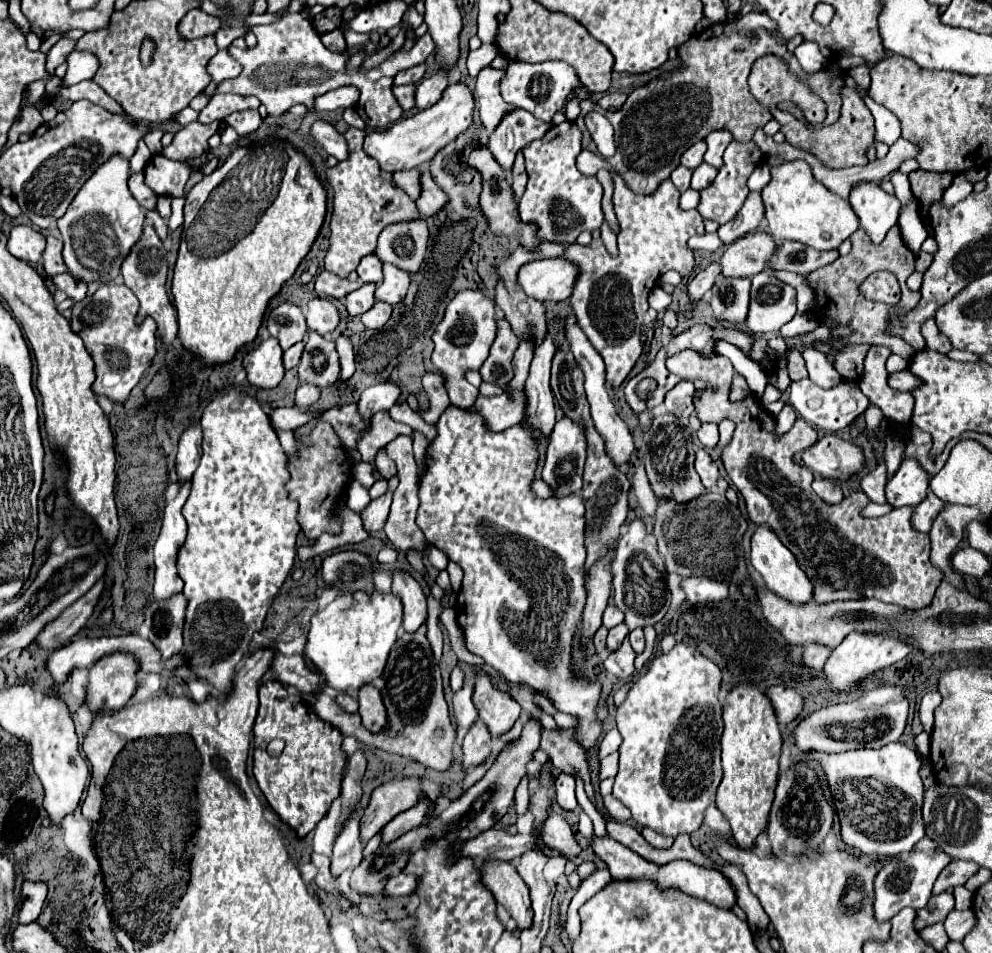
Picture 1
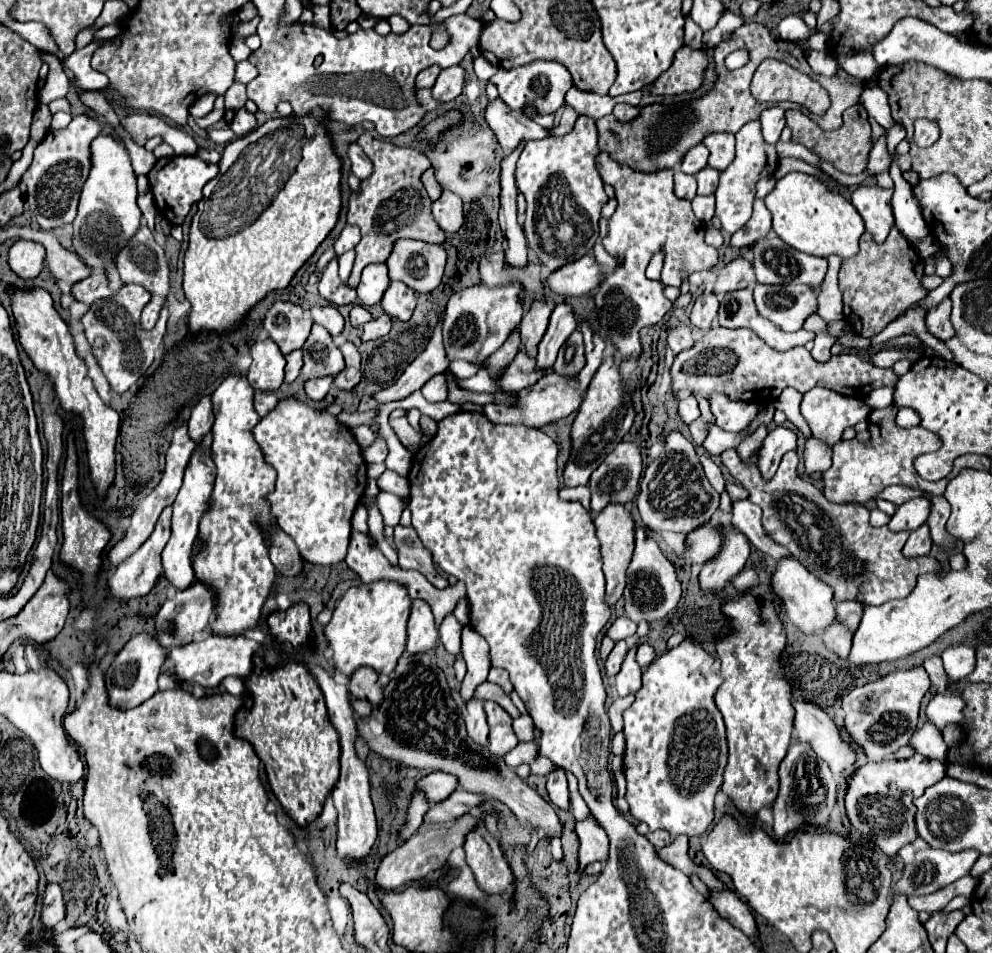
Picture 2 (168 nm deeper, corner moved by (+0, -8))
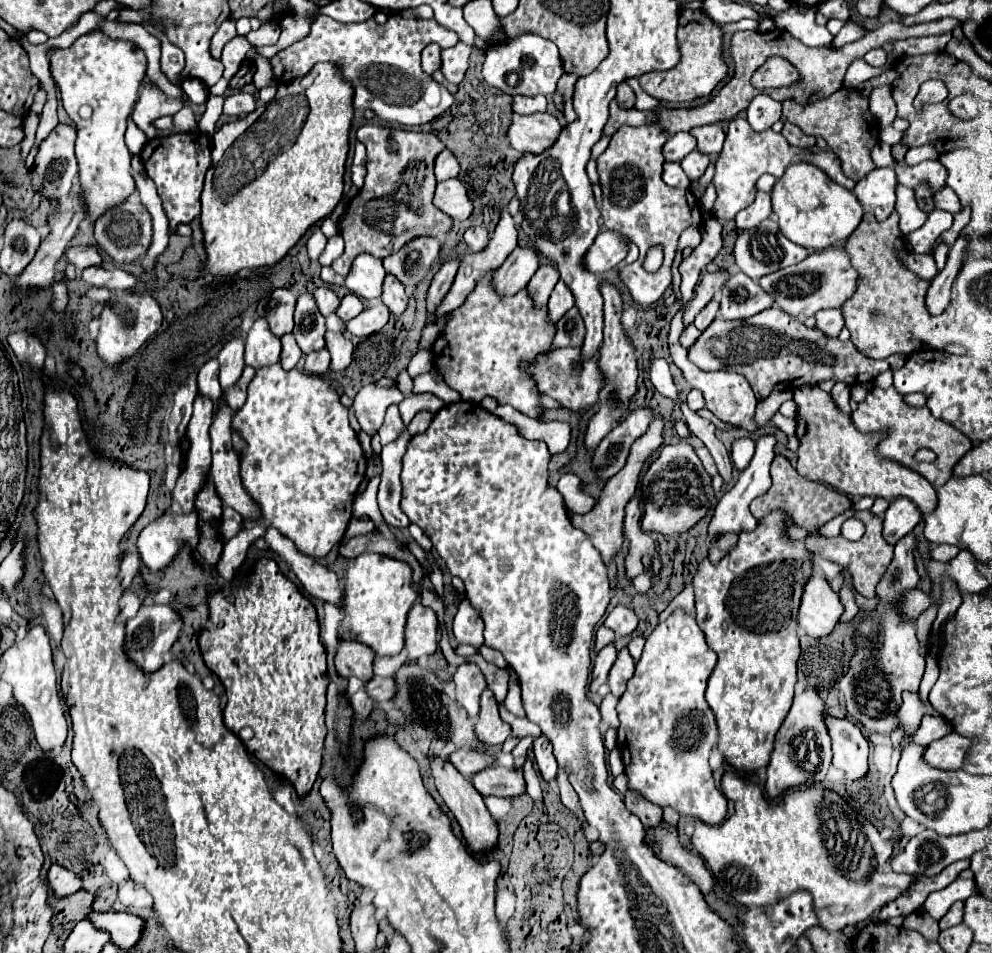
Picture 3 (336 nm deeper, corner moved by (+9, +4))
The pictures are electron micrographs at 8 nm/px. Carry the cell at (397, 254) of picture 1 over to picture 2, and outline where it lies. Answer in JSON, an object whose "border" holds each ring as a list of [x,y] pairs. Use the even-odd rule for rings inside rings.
{"border":[[[400,239],[392,247],[386,265],[392,281],[402,281],[418,293],[428,293],[440,285],[446,251],[434,243]]]}

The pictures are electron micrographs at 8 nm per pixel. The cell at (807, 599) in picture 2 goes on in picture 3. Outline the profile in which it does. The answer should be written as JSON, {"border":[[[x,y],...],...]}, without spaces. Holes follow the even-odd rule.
{"border":[[[811,577],[805,585],[805,593],[799,607],[799,629],[801,633],[823,639],[835,631],[841,623],[843,605],[839,595],[831,589],[831,585],[821,577]]]}

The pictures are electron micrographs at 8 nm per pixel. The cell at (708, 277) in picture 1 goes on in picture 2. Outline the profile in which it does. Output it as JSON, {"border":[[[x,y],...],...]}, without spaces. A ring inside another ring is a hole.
{"border":[[[704,291],[704,293],[700,293],[694,299],[690,321],[692,321],[694,327],[708,329],[710,323],[712,323],[712,319],[716,317],[716,311],[718,311],[718,299],[716,299],[716,295],[712,291]]]}

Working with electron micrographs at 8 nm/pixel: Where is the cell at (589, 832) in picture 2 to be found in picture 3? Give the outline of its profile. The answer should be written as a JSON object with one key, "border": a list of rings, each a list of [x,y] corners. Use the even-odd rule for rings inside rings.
{"border":[[[559,769],[559,773],[557,773],[557,783],[559,783],[559,793],[561,793],[563,805],[565,805],[567,809],[571,809],[575,815],[581,817],[583,813],[581,813],[581,809],[579,809],[579,797],[577,797],[575,789],[569,785],[567,773],[563,773],[563,769]]]}

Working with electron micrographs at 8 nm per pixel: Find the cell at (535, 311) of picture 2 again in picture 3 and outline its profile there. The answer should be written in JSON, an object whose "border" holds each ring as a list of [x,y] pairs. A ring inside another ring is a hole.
{"border":[[[545,263],[535,271],[535,275],[531,277],[531,281],[527,285],[529,295],[533,297],[535,305],[541,305],[541,307],[547,305],[547,299],[549,299],[557,281],[559,281],[559,271],[551,263]]]}

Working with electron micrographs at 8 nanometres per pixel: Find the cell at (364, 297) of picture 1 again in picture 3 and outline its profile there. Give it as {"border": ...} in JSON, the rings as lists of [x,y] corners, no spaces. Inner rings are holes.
{"border":[[[353,293],[345,295],[345,297],[341,299],[341,305],[337,307],[335,315],[337,315],[341,321],[349,321],[349,319],[357,317],[357,313],[363,311],[363,309],[359,309],[359,301],[361,301],[361,299],[359,299],[357,295],[353,295]]]}

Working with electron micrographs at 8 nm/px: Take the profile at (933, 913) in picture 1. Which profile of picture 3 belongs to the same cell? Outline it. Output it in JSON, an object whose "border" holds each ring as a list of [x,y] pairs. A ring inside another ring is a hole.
{"border":[[[957,901],[949,911],[947,915],[939,921],[939,927],[941,929],[949,929],[953,925],[959,925],[963,921],[963,901]]]}

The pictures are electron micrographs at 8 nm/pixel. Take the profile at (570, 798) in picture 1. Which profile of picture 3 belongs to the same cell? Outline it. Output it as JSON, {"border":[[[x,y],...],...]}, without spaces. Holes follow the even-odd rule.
{"border":[[[539,735],[535,739],[533,753],[535,753],[535,759],[537,759],[537,765],[539,765],[543,779],[553,781],[557,775],[557,761],[555,761],[555,755],[553,755],[553,749],[551,749],[551,743],[547,741],[547,737]]]}

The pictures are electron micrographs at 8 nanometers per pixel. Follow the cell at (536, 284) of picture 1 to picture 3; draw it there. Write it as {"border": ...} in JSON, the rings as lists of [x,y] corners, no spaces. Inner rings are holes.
{"border":[[[601,231],[585,255],[585,265],[591,273],[601,275],[617,267],[629,253],[629,239],[615,231]]]}

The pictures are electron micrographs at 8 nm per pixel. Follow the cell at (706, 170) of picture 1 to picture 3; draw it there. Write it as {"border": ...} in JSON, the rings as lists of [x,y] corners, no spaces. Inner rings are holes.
{"border":[[[697,149],[691,151],[691,153],[681,161],[681,167],[683,167],[683,171],[687,173],[687,177],[689,177],[691,181],[699,179],[699,177],[705,173],[707,165],[709,165],[709,155],[705,155],[705,153],[697,151]]]}

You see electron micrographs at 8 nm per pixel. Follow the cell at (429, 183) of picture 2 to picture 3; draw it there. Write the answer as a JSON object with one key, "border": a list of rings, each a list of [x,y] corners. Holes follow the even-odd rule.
{"border":[[[445,149],[437,155],[435,159],[435,177],[437,181],[445,181],[445,179],[451,179],[451,177],[457,177],[459,175],[459,161],[457,157]]]}

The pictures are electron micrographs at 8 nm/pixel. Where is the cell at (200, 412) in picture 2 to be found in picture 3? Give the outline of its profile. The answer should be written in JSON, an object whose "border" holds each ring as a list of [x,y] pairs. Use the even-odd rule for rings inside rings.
{"border":[[[211,357],[201,369],[199,369],[199,393],[201,395],[209,395],[213,401],[217,401],[223,393],[221,385],[219,385],[219,361],[217,357]]]}

